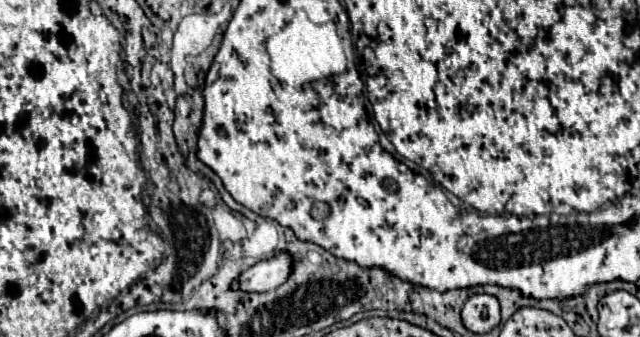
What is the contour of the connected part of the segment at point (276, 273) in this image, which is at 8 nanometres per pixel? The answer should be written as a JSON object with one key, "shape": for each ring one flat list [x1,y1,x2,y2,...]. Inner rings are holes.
{"shape":[[280,251,270,259,258,261,254,267,246,269,246,273,242,273,242,277,238,277,238,289,242,291,256,291,256,293,264,293,270,289,280,287,292,273,294,267,294,257,288,251]]}

